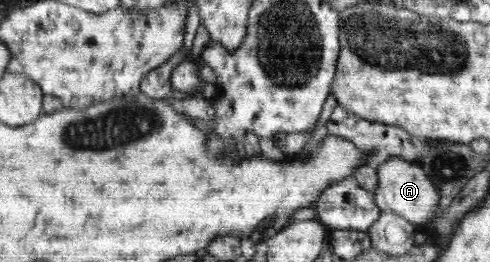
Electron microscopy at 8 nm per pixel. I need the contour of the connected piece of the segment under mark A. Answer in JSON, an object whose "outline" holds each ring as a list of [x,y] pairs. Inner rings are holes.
{"outline":[[[390,157],[376,168],[378,183],[375,184],[371,197],[374,198],[374,205],[378,206],[380,211],[400,215],[420,231],[426,224],[434,223],[435,219],[440,217],[441,214],[438,212],[440,190],[434,186],[434,182],[424,172],[419,162],[407,162],[401,158]]]}

